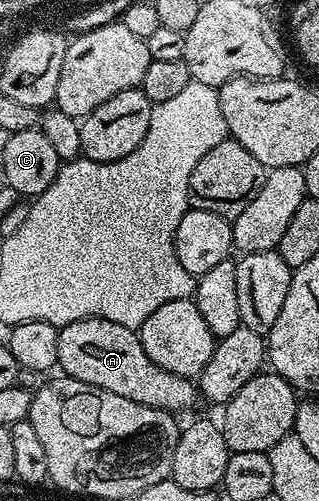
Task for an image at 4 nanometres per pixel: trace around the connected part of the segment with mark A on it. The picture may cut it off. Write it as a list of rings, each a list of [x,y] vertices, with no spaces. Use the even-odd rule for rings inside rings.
[[[88,316],[85,320],[63,325],[58,331],[56,363],[63,375],[102,390],[110,390],[110,394],[122,394],[122,398],[130,398],[130,402],[138,402],[142,406],[181,414],[198,401],[197,385],[189,377],[175,376],[150,362],[146,350],[142,350],[136,328],[127,328],[106,318]]]

